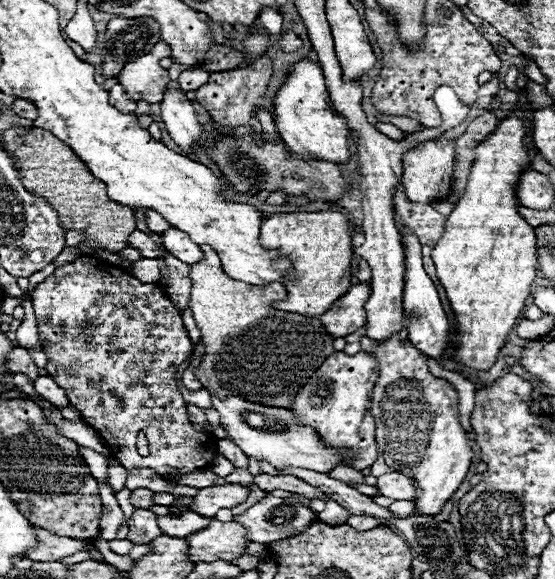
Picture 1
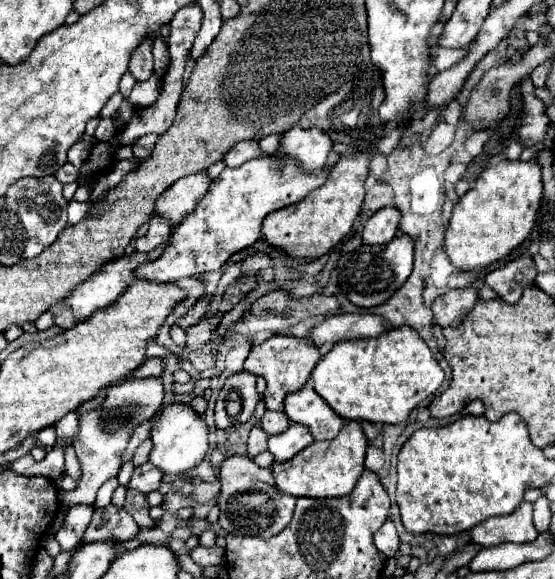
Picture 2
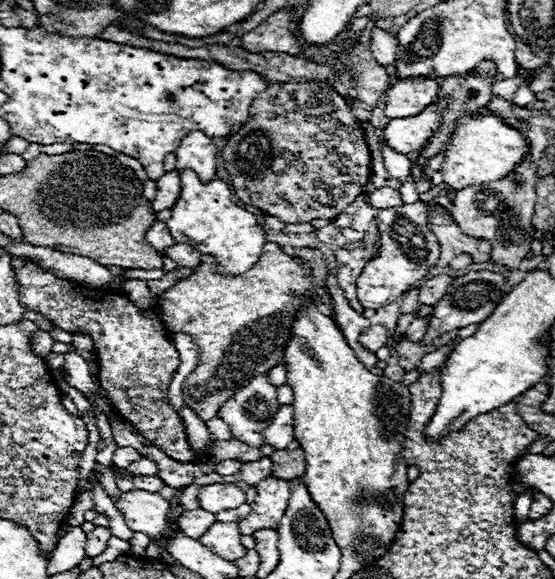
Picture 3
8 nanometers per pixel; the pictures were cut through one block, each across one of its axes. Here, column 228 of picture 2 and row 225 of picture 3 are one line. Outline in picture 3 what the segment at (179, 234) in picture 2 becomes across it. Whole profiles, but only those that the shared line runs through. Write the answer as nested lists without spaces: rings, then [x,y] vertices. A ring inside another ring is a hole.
[[[192,170],[180,174],[182,186],[180,196],[172,208],[168,230],[176,244],[190,244],[200,254],[210,254],[216,260],[218,272],[226,276],[240,276],[250,270],[260,258],[262,246],[266,244],[264,232],[256,222],[256,216],[238,208],[230,200],[230,188],[224,180],[214,178],[202,184]]]

